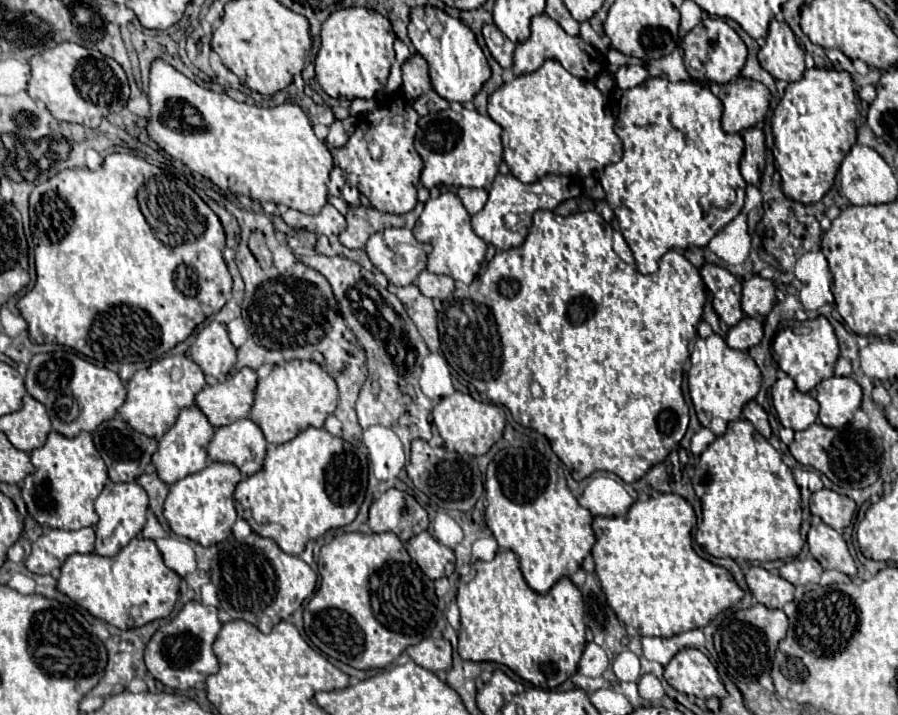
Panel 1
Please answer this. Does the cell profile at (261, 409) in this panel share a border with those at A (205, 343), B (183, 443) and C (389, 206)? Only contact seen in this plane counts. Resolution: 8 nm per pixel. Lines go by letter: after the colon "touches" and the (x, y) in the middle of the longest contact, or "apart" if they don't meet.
A: apart
B: apart
C: apart

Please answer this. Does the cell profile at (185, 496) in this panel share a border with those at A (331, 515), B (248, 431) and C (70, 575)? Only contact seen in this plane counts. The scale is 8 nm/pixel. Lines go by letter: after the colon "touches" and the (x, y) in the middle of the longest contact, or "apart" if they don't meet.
A: touches (233, 498)
B: touches (229, 463)
C: apart

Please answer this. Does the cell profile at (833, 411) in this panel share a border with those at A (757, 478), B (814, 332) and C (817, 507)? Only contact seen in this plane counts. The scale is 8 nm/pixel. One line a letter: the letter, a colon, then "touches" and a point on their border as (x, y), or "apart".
A: apart
B: touches (821, 381)
C: apart

